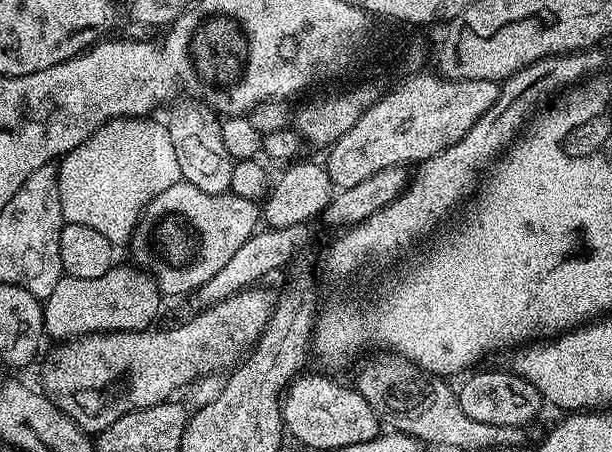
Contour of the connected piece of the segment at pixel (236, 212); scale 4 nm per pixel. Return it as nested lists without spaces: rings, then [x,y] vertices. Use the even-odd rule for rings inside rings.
[[[179,182],[168,186],[168,190],[155,196],[146,205],[138,218],[138,226],[134,229],[128,248],[129,251],[134,251],[139,265],[147,264],[142,266],[148,269],[163,297],[182,295],[185,297],[200,286],[204,286],[204,282],[208,282],[212,274],[218,273],[223,268],[224,262],[228,262],[228,258],[232,258],[232,254],[236,254],[236,250],[240,250],[240,246],[244,246],[244,242],[248,242],[248,238],[254,235],[259,224],[260,208],[255,201],[235,196],[231,191],[205,193],[192,184]]]

